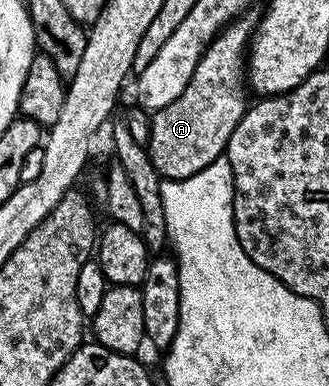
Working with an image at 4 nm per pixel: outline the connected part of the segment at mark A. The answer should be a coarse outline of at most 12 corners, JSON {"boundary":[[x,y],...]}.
{"boundary":[[233,19],[190,85],[151,116],[146,148],[164,179],[227,152],[250,106],[253,30]]}

